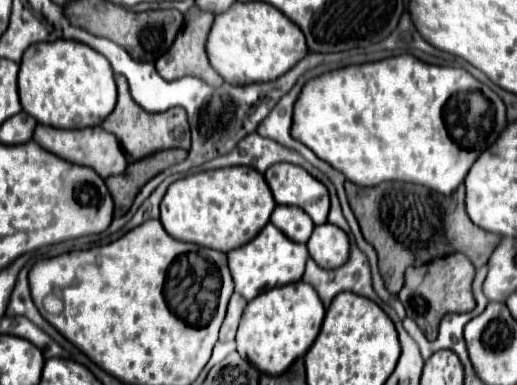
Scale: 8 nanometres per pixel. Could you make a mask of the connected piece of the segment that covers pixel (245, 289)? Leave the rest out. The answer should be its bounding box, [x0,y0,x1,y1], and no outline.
[228,223,308,301]

